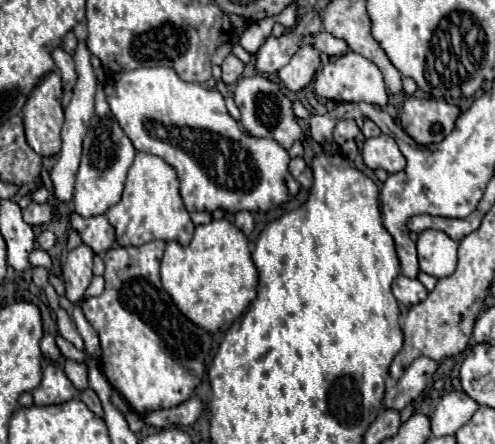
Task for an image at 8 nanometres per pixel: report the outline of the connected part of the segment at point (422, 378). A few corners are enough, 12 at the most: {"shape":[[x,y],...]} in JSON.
{"shape":[[426,356],[406,368],[386,392],[384,408],[402,410],[434,378],[438,360]]}

